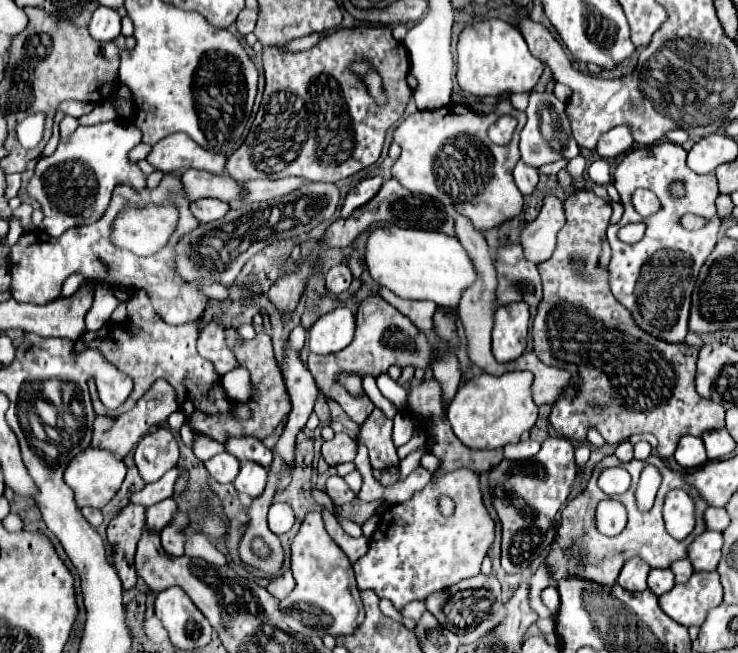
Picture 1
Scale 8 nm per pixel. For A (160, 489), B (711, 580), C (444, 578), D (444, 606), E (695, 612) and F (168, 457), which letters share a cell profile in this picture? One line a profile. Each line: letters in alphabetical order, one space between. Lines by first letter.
A
B E
C
D
F

